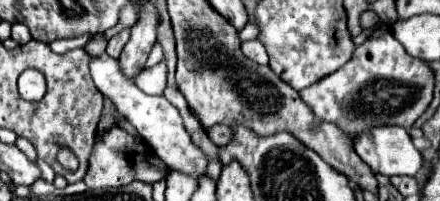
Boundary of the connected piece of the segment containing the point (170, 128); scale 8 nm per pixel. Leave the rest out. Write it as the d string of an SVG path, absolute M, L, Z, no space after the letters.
M109 54L91 56L89 68L91 68L91 78L93 78L95 86L99 88L99 92L105 94L105 96L109 96L113 100L113 104L117 106L117 110L137 128L137 132L141 134L141 138L145 138L145 142L149 144L149 148L165 162L165 166L169 170L187 174L187 176L191 176L195 180L205 174L209 158L191 140L189 132L183 126L183 118L181 118L181 114L179 114L179 110L175 106L171 106L163 96L149 96L149 94L137 90L137 86L133 82L129 82L121 74L119 62L113 60Z

